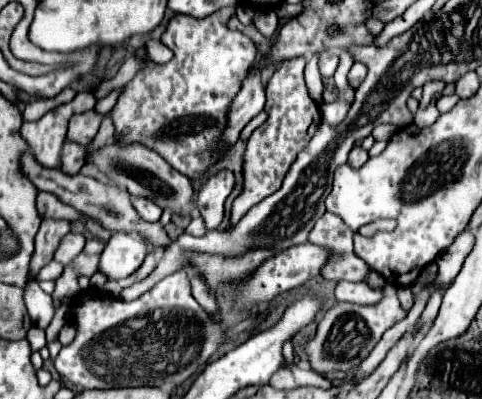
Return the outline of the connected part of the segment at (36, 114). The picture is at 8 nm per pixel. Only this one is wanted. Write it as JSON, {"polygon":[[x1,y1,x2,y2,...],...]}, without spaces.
{"polygon":[[65,88,61,94,57,94,55,98,41,98,41,100,33,100,25,106,23,110,23,120,39,120,45,112,49,112,51,108,63,104,65,100,71,100,75,96,75,90]]}

